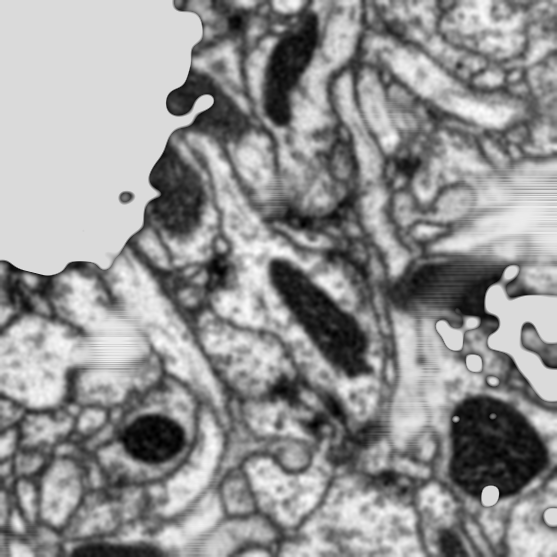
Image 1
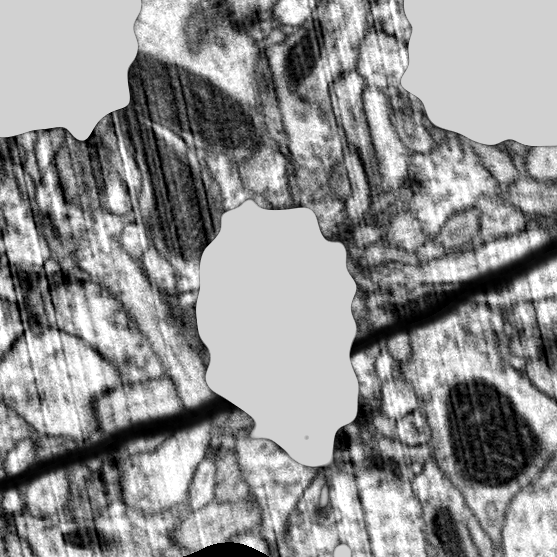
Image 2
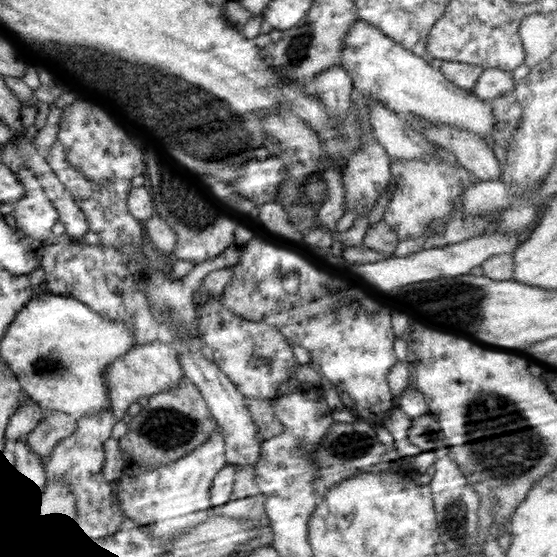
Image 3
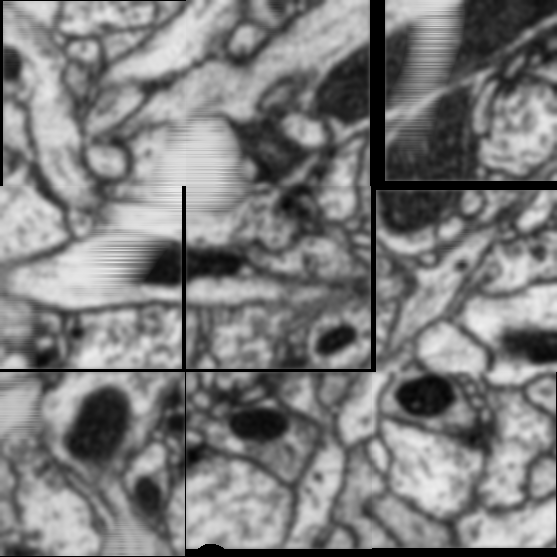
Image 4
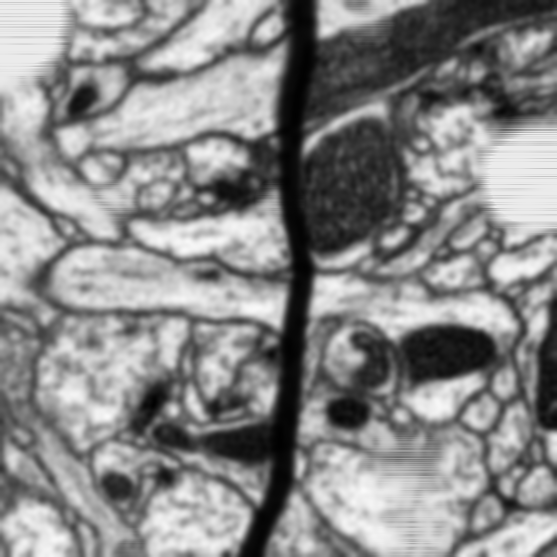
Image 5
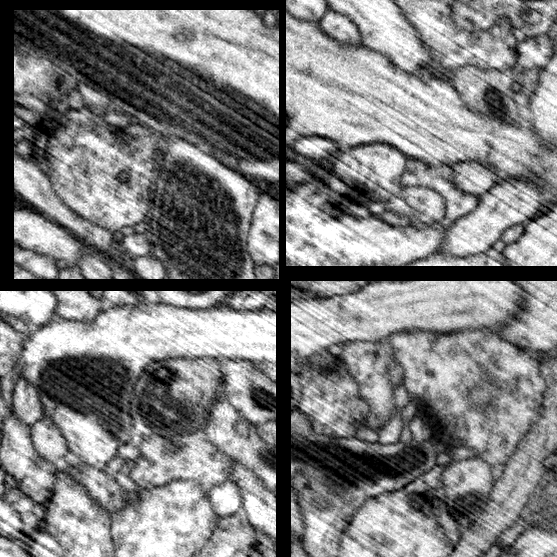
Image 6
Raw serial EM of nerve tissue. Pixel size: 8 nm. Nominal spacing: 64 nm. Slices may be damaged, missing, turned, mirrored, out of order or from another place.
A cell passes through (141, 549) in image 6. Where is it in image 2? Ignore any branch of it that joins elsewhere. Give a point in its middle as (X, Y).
(161, 482)

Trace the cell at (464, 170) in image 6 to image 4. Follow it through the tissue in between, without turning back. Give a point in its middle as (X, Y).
(107, 161)

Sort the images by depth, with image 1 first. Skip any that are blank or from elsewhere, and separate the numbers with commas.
1, 2, 3, 4, 5, 6

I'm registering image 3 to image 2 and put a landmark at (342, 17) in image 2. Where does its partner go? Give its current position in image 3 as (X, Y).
(332, 18)

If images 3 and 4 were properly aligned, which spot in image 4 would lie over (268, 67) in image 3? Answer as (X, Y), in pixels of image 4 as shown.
(308, 27)

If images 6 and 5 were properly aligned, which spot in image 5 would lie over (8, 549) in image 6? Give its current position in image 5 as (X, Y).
(529, 518)

